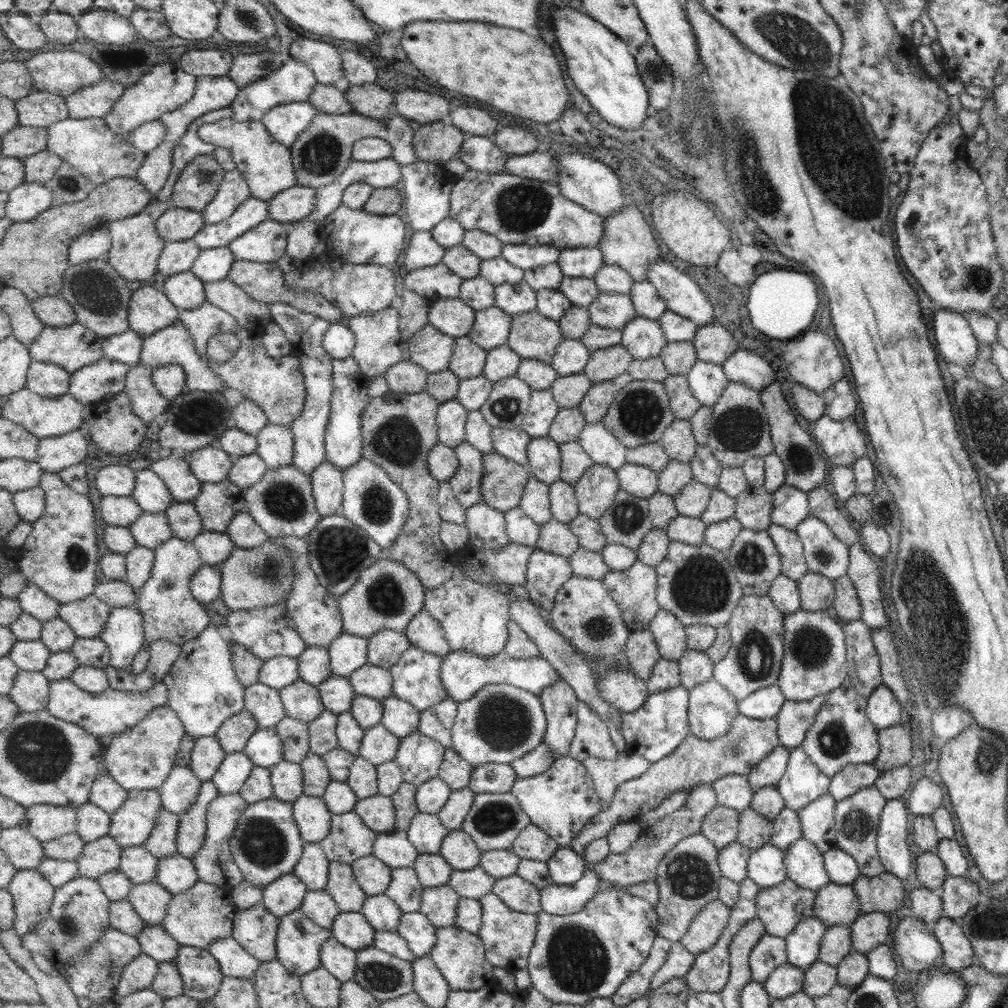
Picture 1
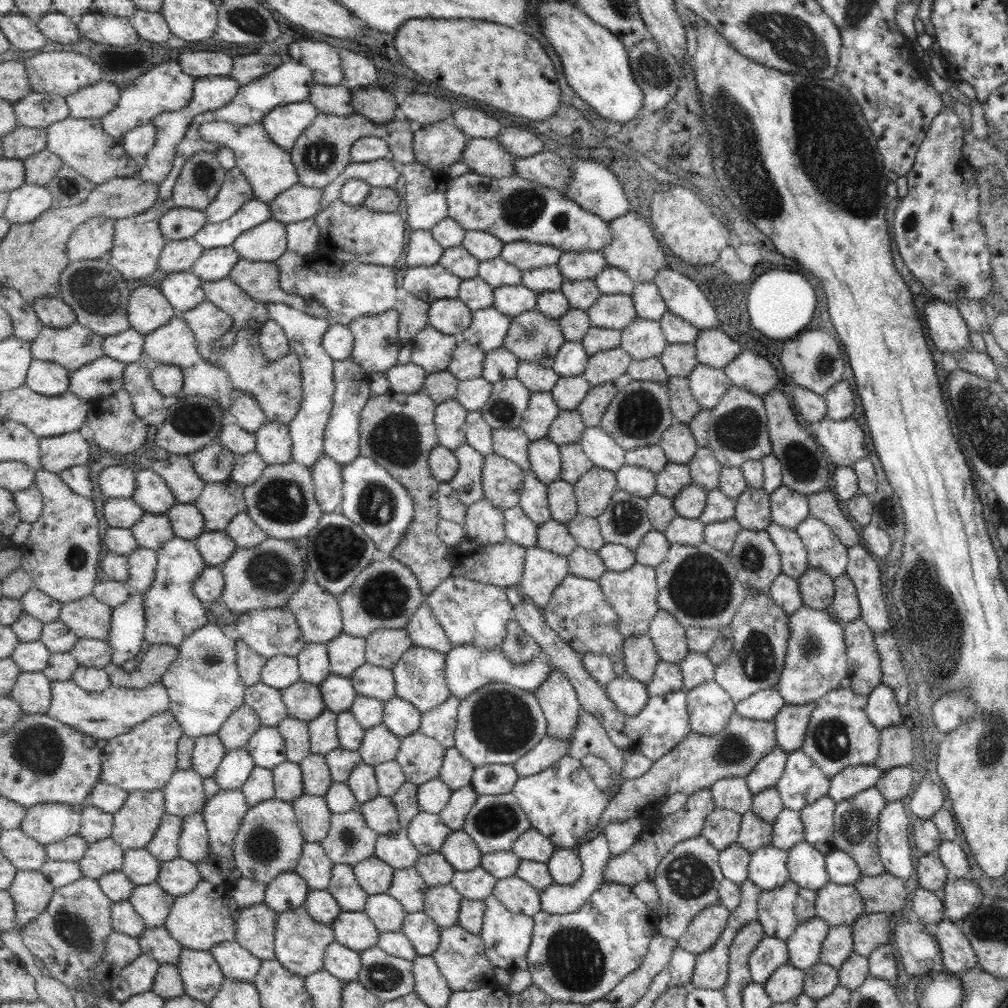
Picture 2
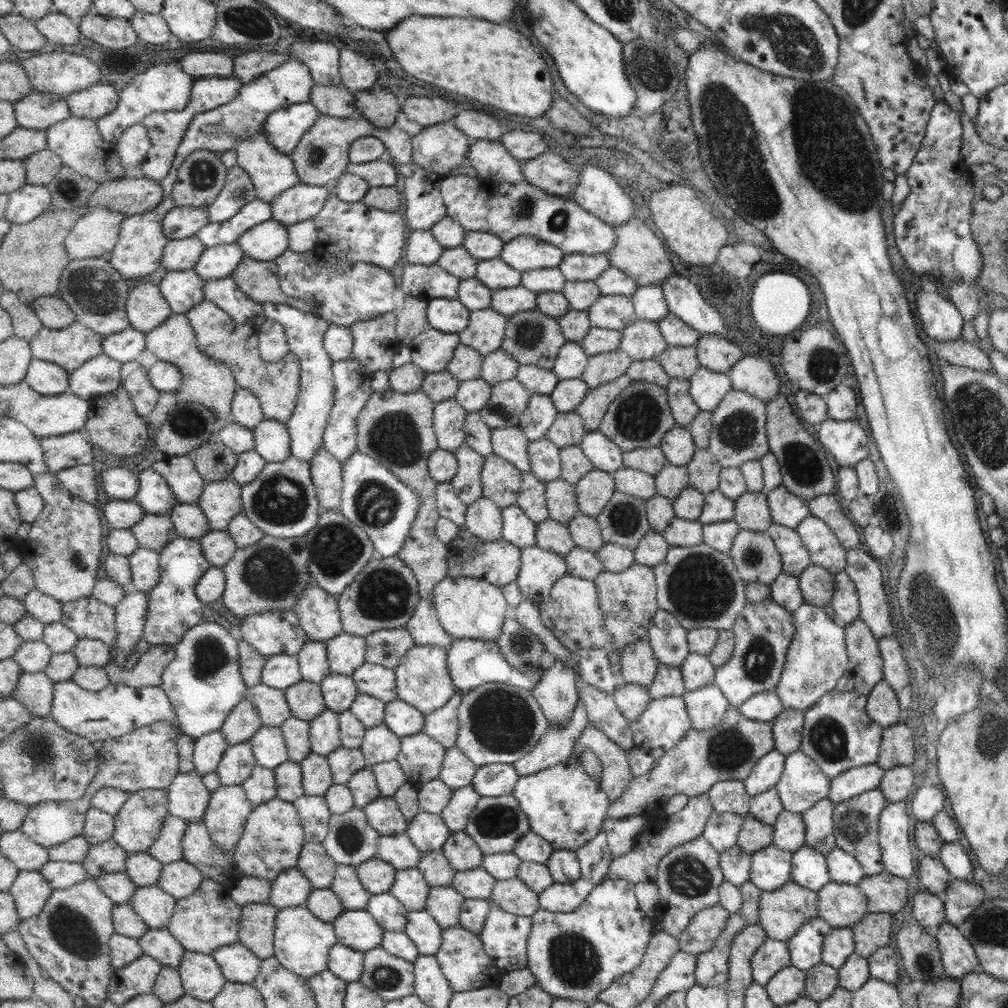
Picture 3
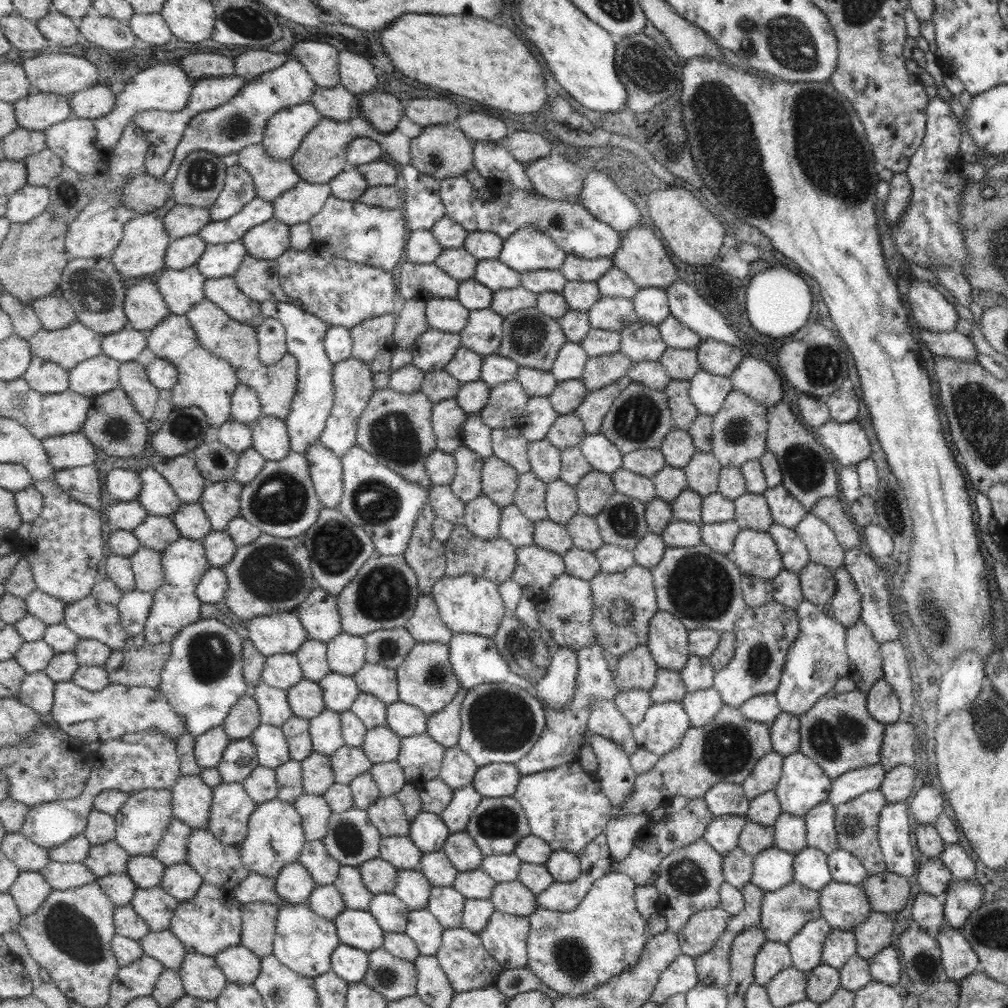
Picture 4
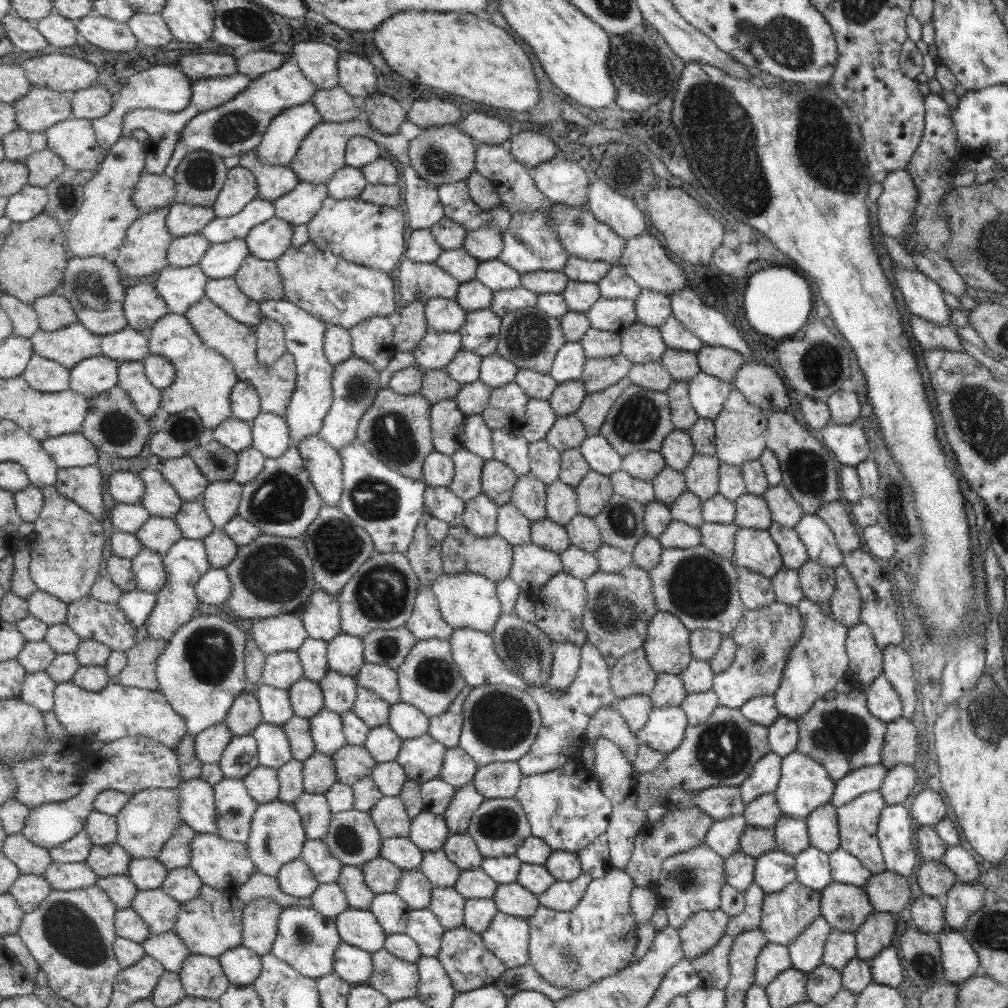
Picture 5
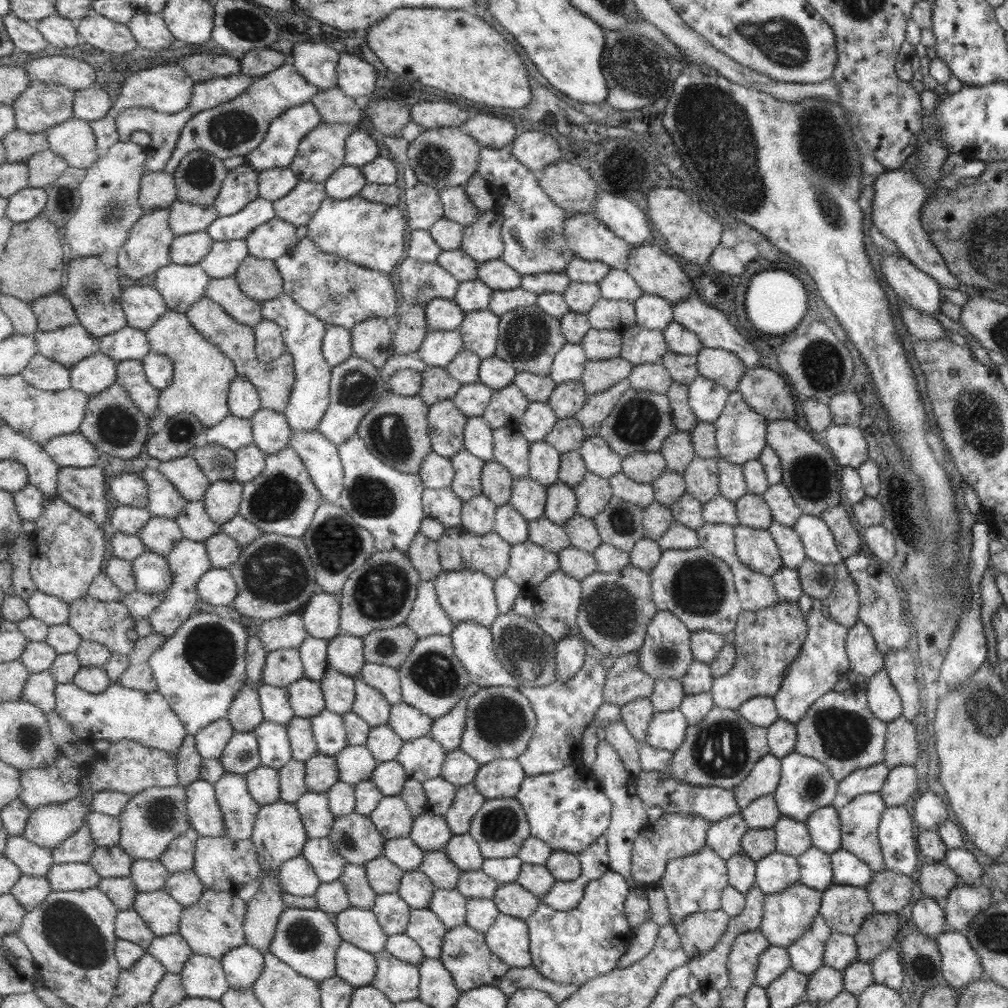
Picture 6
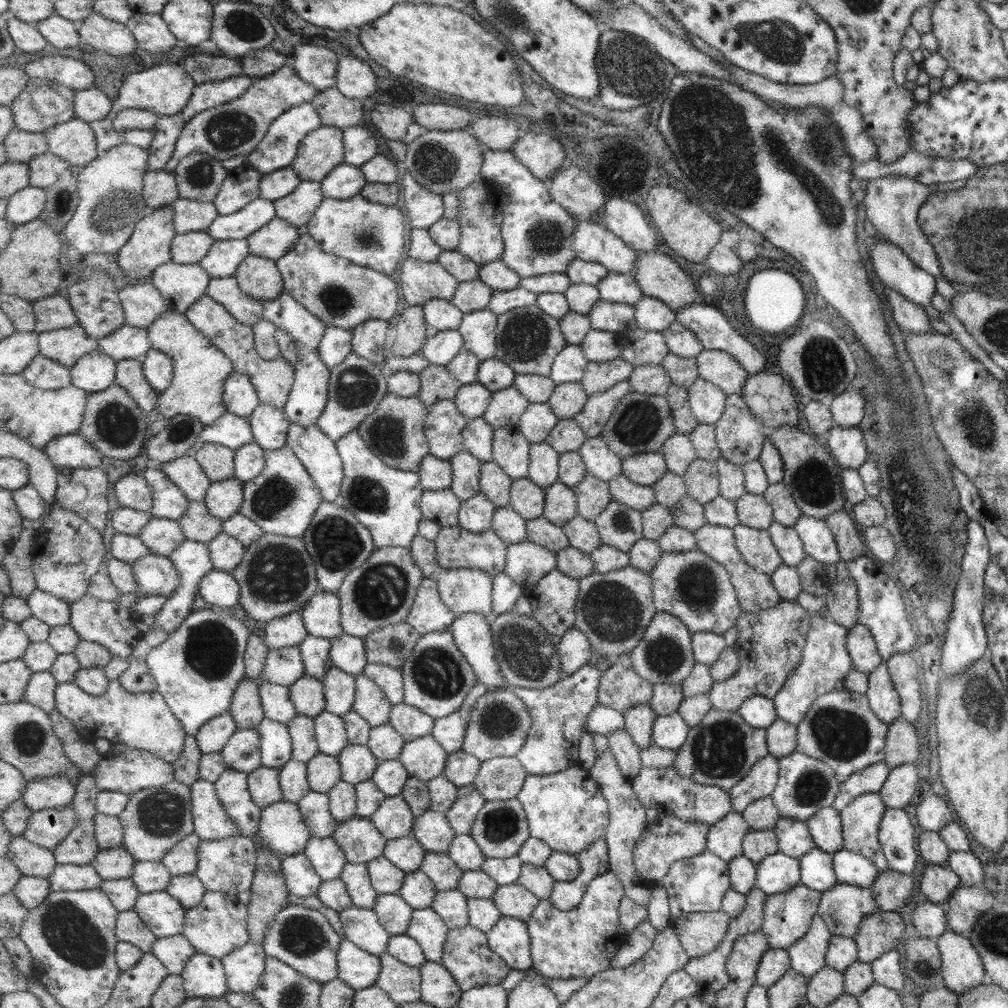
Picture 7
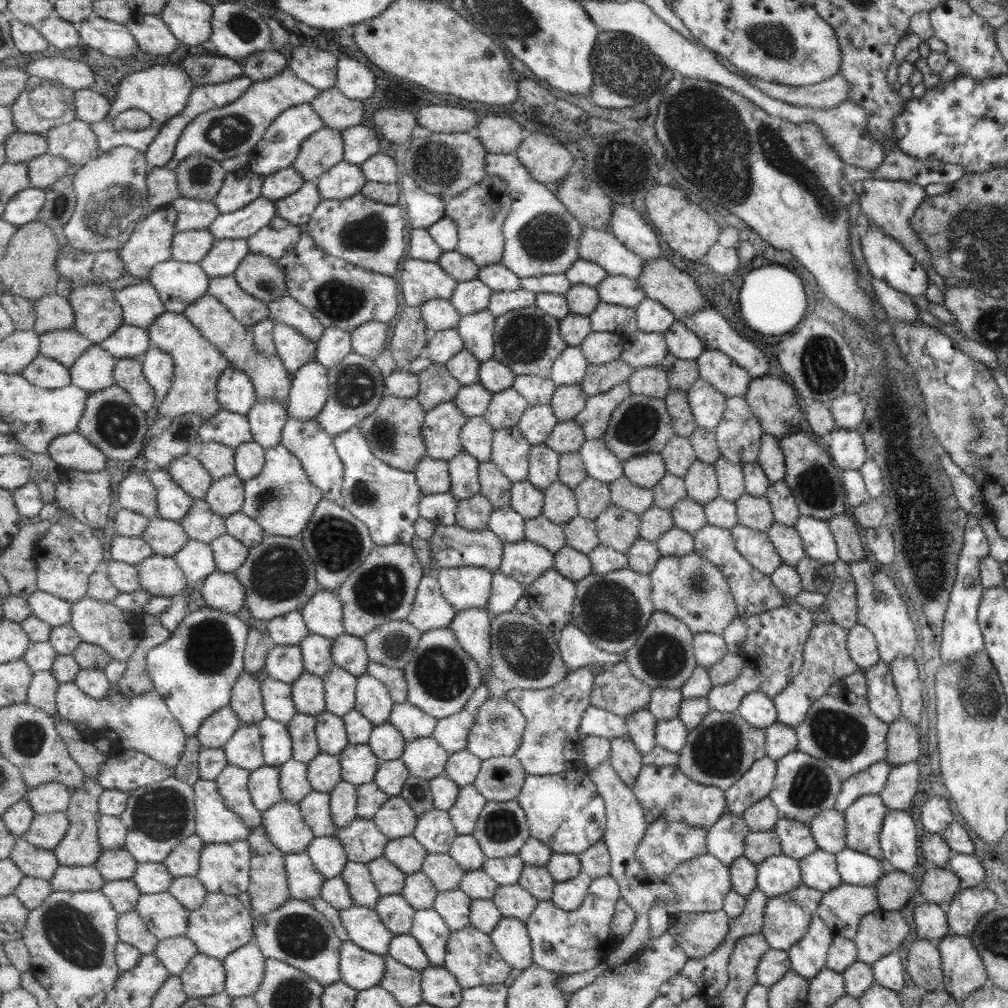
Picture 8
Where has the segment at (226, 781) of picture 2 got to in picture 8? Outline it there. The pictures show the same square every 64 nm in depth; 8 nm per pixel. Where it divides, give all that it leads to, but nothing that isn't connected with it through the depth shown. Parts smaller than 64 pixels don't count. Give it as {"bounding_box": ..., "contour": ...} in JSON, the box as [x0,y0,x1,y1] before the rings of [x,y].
{"bounding_box":[224,724,266,772],"contour":[[[242,724],[224,746],[227,760],[253,772],[266,764],[263,754],[263,736],[255,724]]]}

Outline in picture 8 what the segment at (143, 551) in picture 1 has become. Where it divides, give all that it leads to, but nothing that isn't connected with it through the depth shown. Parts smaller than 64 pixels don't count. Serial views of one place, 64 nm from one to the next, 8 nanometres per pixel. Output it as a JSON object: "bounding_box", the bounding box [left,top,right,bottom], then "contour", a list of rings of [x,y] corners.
{"bounding_box":[136,555,187,597],"contour":[[[151,555],[136,566],[143,590],[155,597],[180,597],[187,589],[186,575],[178,560],[166,555]]]}

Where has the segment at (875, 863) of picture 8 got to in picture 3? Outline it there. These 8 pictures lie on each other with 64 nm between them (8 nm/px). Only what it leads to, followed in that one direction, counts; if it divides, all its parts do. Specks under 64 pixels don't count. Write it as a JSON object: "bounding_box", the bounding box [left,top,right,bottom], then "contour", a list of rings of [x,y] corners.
{"bounding_box":[824,847,864,885],"contour":[[[839,847],[831,849],[824,858],[829,878],[837,884],[856,885],[864,875],[857,860]]]}

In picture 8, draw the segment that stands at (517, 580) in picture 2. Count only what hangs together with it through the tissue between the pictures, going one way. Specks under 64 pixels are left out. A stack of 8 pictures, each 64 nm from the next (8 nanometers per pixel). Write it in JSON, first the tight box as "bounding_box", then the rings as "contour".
{"bounding_box":[431,525,505,574],"contour":[[[437,525],[435,536],[431,538],[431,551],[437,564],[443,568],[456,567],[480,567],[489,570],[495,574],[503,565],[503,554],[505,554],[502,538],[495,534],[491,529],[485,530],[467,530],[462,526]]]}

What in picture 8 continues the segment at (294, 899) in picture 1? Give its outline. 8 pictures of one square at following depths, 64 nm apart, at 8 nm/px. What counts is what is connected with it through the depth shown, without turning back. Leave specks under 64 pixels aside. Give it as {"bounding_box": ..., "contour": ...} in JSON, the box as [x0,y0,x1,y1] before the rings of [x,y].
{"bounding_box":[286,854,327,902],"contour":[[[310,854],[286,855],[286,868],[293,899],[311,902],[311,899],[322,896],[327,878],[319,872]]]}

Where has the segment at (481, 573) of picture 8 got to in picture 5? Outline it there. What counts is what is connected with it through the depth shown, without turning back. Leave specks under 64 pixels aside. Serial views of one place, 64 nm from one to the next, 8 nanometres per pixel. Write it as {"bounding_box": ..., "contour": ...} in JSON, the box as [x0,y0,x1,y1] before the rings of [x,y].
{"bounding_box":[433,573,504,634],"contour":[[[476,573],[445,574],[433,584],[443,618],[451,628],[473,628],[492,634],[497,620],[504,613],[503,603],[498,595],[497,583]]]}

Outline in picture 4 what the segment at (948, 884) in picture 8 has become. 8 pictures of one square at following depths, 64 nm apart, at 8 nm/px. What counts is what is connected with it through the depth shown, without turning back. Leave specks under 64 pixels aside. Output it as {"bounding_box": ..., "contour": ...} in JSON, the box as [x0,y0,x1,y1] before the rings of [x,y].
{"bounding_box":[916,857,953,897],"contour":[[[927,857],[923,864],[916,867],[917,884],[921,888],[921,893],[927,893],[934,897],[941,892],[946,892],[947,883],[953,880],[950,872],[944,867],[944,864],[938,857]]]}

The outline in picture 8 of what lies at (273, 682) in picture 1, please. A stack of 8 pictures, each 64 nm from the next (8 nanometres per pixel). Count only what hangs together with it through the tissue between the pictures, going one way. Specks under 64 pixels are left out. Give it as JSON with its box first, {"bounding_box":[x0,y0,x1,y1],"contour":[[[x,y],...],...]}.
{"bounding_box":[265,645,306,684],"contour":[[[279,645],[272,647],[265,669],[271,678],[293,684],[306,672],[302,647]]]}

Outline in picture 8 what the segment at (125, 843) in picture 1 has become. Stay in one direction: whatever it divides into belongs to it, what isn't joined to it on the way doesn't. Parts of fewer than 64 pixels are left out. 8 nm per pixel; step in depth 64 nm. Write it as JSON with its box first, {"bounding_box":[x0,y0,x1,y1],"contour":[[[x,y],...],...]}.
{"bounding_box":[120,776,196,863],"contour":[[[173,776],[163,782],[133,790],[130,792],[125,813],[120,817],[128,830],[127,844],[124,848],[130,851],[139,863],[163,863],[175,847],[181,845],[187,837],[196,834],[194,785]]]}

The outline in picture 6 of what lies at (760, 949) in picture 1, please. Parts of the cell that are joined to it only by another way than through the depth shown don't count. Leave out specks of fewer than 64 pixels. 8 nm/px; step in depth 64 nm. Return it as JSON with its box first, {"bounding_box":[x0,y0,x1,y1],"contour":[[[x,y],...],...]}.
{"bounding_box":[754,946,789,989],"contour":[[[767,946],[766,951],[758,958],[757,972],[754,974],[754,985],[765,989],[775,981],[789,966],[786,948]]]}

